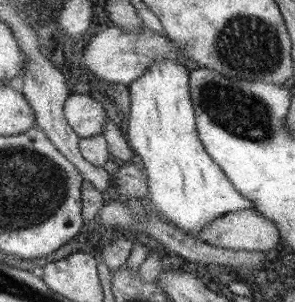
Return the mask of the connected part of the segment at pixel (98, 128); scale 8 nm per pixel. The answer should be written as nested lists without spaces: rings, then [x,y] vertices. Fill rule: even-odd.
[[[69,93],[63,103],[64,119],[79,138],[101,133],[107,119],[102,104],[88,93]]]

